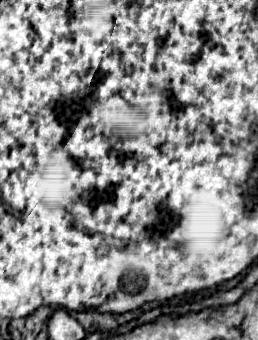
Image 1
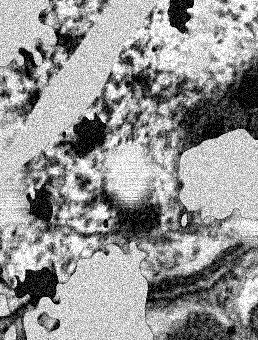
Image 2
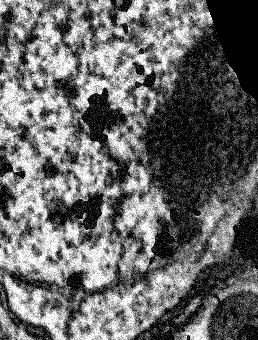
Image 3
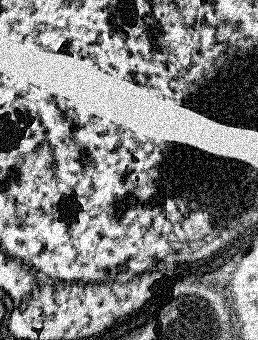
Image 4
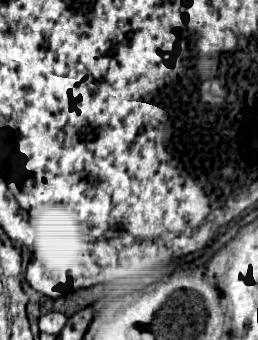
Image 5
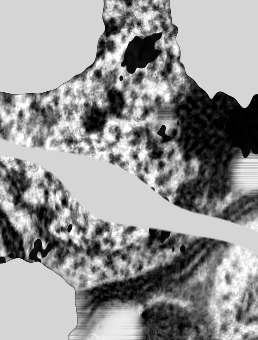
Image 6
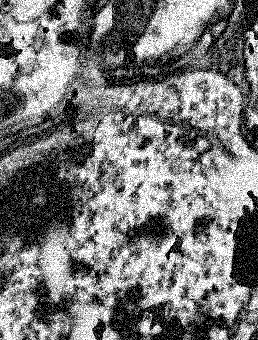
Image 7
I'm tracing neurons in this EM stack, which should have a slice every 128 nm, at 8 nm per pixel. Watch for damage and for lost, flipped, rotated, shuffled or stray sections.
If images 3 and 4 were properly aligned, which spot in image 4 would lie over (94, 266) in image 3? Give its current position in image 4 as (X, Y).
(72, 264)

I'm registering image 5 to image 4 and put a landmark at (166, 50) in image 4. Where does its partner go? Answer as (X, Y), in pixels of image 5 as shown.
(131, 31)

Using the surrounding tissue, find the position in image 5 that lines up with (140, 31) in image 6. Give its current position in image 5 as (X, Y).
(95, 39)

